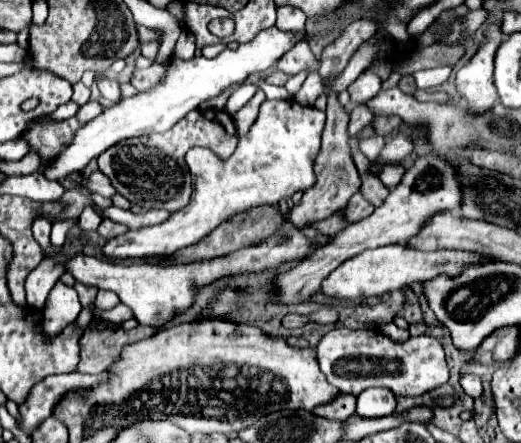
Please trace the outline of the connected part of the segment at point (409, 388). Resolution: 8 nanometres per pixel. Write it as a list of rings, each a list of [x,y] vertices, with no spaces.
[[[334,328],[322,336],[316,354],[328,382],[344,394],[358,396],[370,386],[386,386],[392,388],[396,396],[420,396],[448,382],[444,348],[434,336],[416,336],[398,344],[380,330]]]

